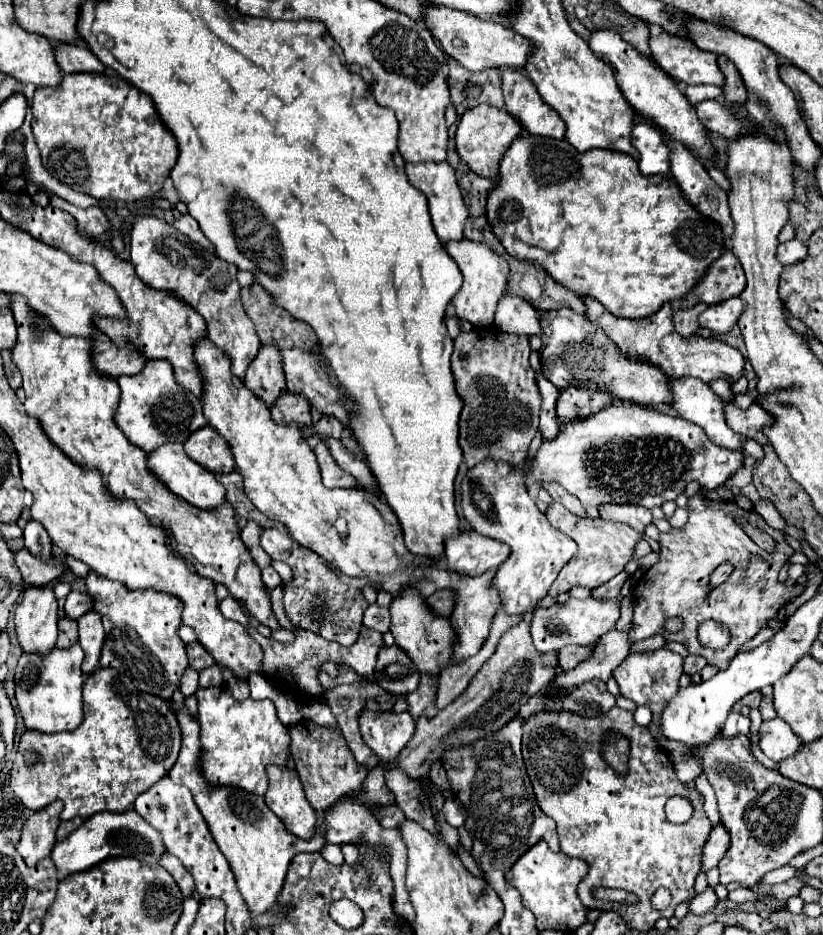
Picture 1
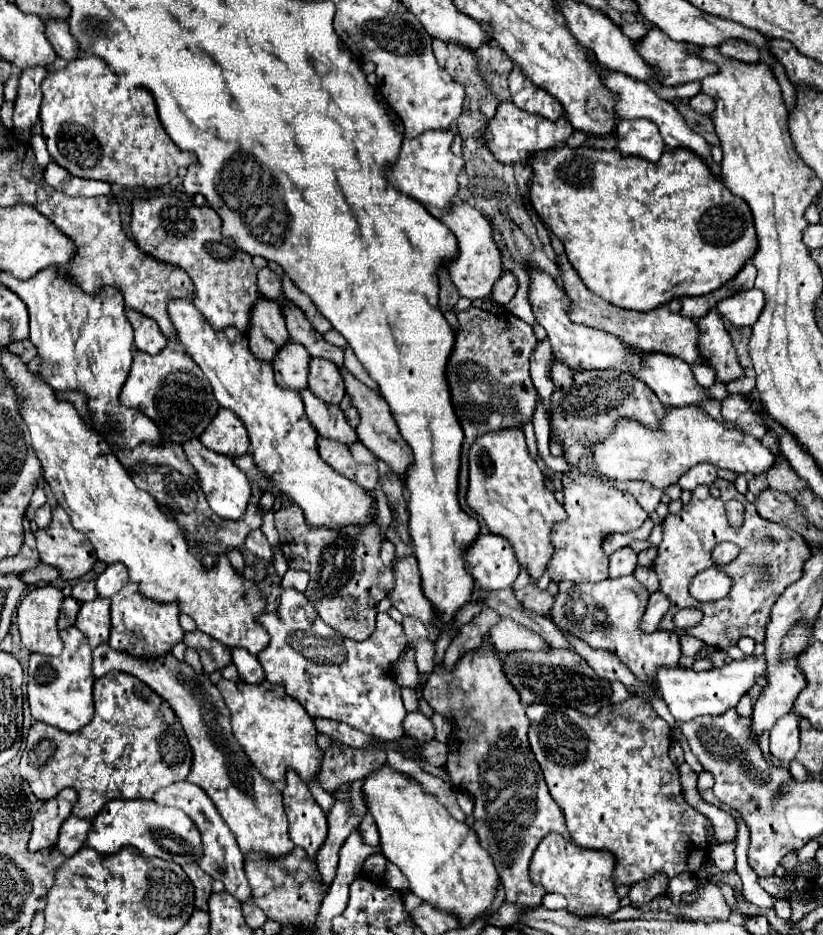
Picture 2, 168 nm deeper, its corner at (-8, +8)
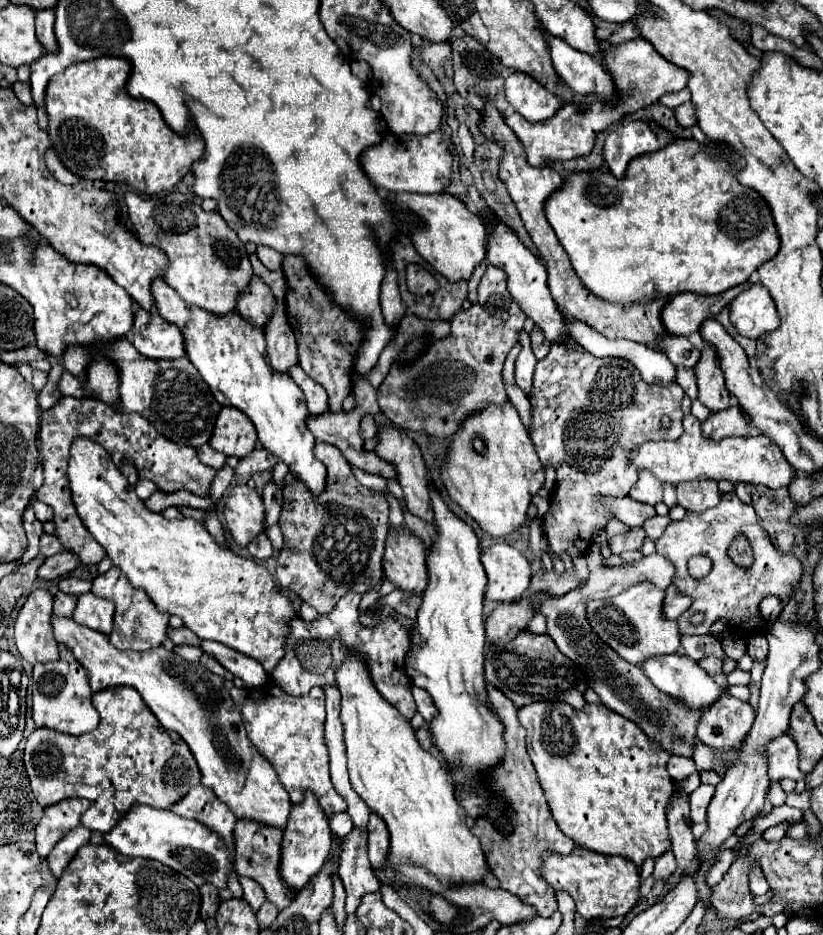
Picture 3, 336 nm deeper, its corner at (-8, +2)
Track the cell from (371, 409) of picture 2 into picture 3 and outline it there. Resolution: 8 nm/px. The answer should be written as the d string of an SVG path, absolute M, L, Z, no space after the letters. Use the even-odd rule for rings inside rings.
M378 423L378 431L376 431L376 455L384 461L388 461L390 465L394 465L396 469L396 479L398 483L402 485L404 489L404 501L406 501L406 507L410 513L414 513L416 517L420 517L422 521L428 521L432 523L432 505L430 505L430 479L428 479L428 473L426 473L426 465L424 465L424 459L420 455L420 449L418 445L402 431L390 427L390 425L382 425Z

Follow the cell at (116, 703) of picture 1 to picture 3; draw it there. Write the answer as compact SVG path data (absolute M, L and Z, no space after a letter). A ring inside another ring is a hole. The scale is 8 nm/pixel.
M108 687L94 693L100 725L92 733L72 737L52 729L34 729L26 741L24 767L36 801L50 807L60 799L88 799L104 819L104 829L136 803L168 809L200 783L200 771L180 735L166 731L134 687Z

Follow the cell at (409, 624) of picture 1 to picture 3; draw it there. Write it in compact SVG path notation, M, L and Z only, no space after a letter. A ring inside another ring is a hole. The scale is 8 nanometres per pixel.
M390 533L384 553L384 575L396 589L420 595L428 583L426 547L412 533Z

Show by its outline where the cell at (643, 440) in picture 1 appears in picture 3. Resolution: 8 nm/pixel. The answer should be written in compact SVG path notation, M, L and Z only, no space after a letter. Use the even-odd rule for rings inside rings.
M694 415L684 417L684 433L676 441L648 441L638 447L634 447L628 455L628 461L638 469L648 469L654 473L656 479L664 483L680 483L680 481L692 481L692 479L714 479L714 481L740 481L750 485L764 485L770 489L788 487L790 479L794 477L792 467L788 467L788 461L784 455L780 455L778 447L772 447L764 435L752 435L752 437L724 437L720 441L714 441L706 437L700 429L700 421Z

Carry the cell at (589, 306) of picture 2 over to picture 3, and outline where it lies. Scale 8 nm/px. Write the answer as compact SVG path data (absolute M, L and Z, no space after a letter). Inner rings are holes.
M490 101L486 103L486 115L484 115L484 121L482 121L480 129L488 139L498 141L506 151L504 157L500 159L502 163L500 163L500 173L498 175L506 183L508 193L510 193L514 205L518 207L520 217L524 221L524 227L532 237L532 243L536 245L542 259L546 261L548 287L550 287L552 299L562 309L562 313L568 319L576 319L576 321L586 323L588 327L592 327L594 331L602 333L608 339L628 339L628 341L642 343L648 349L660 351L660 345L656 343L656 339L658 337L668 337L668 331L666 331L664 323L660 321L662 309L666 307L668 299L660 297L660 299L654 299L652 303L636 303L636 305L628 305L628 307L618 307L618 305L612 305L612 303L604 303L602 299L592 295L586 287L582 287L580 279L576 277L576 273L570 265L570 259L568 259L564 247L560 245L560 241L556 239L552 227L548 225L548 221L544 217L544 201L550 193L554 193L554 189L560 187L562 177L552 167L528 167L528 161L524 159L524 151L520 151L520 145L516 143L516 135L512 135L510 127L504 123L504 117L496 111L496 107L492 107Z

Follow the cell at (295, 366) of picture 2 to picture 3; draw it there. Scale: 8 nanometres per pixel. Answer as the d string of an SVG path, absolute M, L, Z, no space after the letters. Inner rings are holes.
M280 303L276 305L276 315L270 319L264 335L272 369L276 369L278 373L288 373L290 367L298 365L298 345L294 339L294 331L288 325L286 311Z

